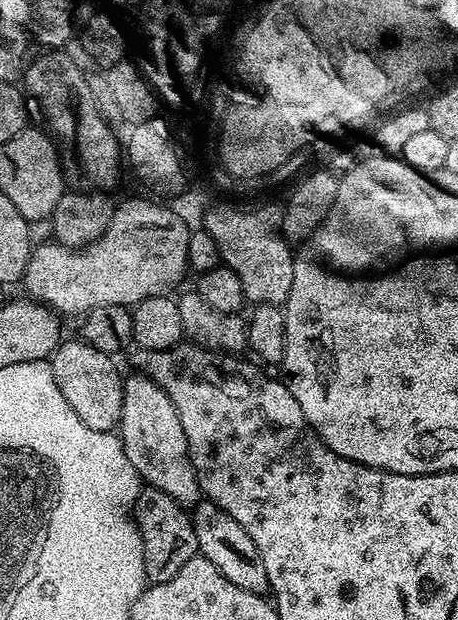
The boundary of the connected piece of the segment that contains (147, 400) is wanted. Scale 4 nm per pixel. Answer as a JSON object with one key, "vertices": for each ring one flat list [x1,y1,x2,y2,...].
{"vertices":[[136,371,130,374,123,381,123,415,119,426,123,451,127,451,131,467,135,467,148,488,163,491,186,511,192,510,203,494,191,463,187,435,183,435,183,423,179,423,179,411,175,411,175,403,171,403,159,383]]}

